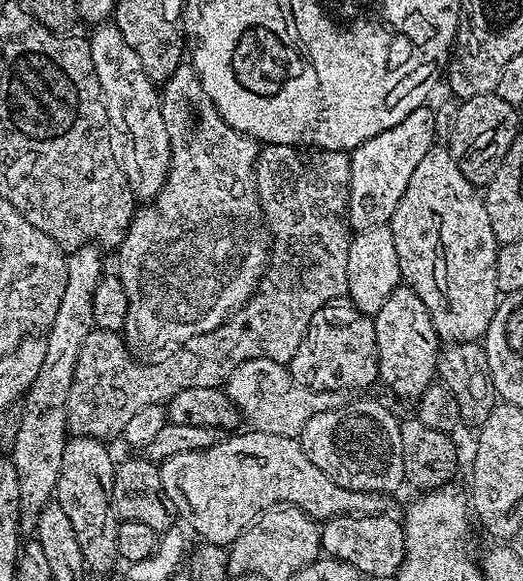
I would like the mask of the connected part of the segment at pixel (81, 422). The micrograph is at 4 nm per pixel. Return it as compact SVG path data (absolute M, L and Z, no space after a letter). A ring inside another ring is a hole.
M262 145L258 150L258 158L254 164L254 187L258 191L258 202L262 208L262 220L268 226L268 236L272 242L266 271L263 273L254 294L235 313L230 314L226 318L226 322L220 327L216 327L204 335L196 335L192 339L188 339L188 343L179 345L177 349L165 354L161 359L154 359L149 363L143 363L132 356L130 350L126 347L122 333L93 329L88 335L88 339L84 339L84 343L80 347L80 355L76 359L76 371L72 379L70 395L66 398L66 423L71 434L79 437L94 437L97 441L106 443L109 442L109 437L115 437L115 439L121 438L124 427L128 427L128 419L132 419L132 415L136 415L136 411L140 411L149 405L162 405L170 400L170 397L176 395L177 392L185 391L190 387L216 388L225 386L226 380L232 375L232 371L236 371L236 367L240 367L252 359L272 359L273 361L289 363L292 355L296 355L296 347L300 347L302 337L306 334L307 327L310 326L312 315L316 315L316 311L320 311L320 307L324 307L332 301L337 301L347 296L348 247L350 246L350 238L352 236L352 229L348 224L350 158L340 149L311 148L314 157L306 157L306 161L302 161L302 169L290 169L290 161L294 161L295 155L295 153L290 153L292 148L293 145Z

